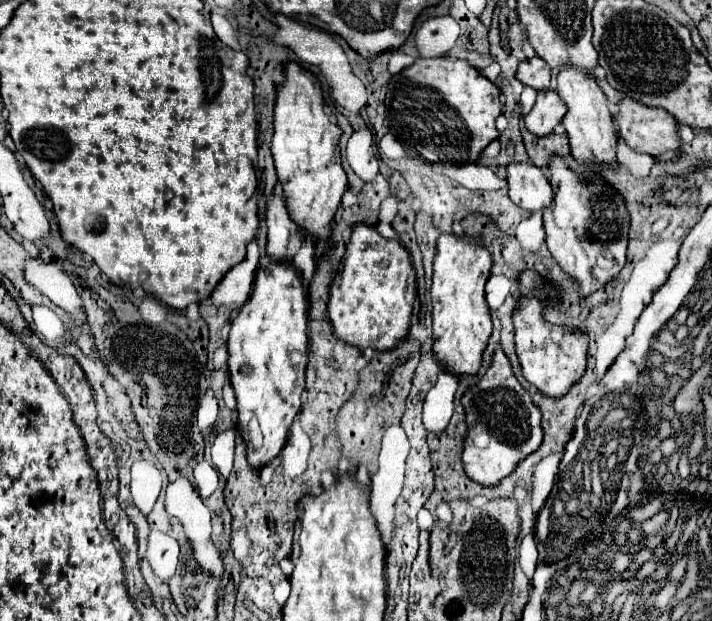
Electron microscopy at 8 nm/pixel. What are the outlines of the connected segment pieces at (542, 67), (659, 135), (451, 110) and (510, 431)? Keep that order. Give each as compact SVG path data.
M533 56L519 64L517 78L525 86L531 86L535 90L545 90L549 88L549 82L551 82L551 68L545 64L545 60L541 60L539 56Z
M623 98L615 116L619 134L635 152L659 156L667 150L679 152L677 120L663 108L649 108L637 100Z
M417 58L415 64L399 72L387 86L387 122L393 136L401 142L403 150L427 162L449 162L449 164L469 164L477 162L483 148L493 142L499 132L495 128L495 120L501 114L499 88L489 82L477 68L469 66L457 58Z
M501 348L495 350L491 366L483 378L465 390L461 404L469 424L469 432L463 440L463 468L471 480L483 486L495 486L515 470L519 460L541 446L541 410L533 404L531 394L515 378Z

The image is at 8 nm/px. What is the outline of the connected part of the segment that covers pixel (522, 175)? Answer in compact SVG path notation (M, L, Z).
M509 162L507 184L511 200L529 212L541 212L553 202L551 184L533 162Z

